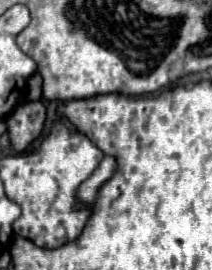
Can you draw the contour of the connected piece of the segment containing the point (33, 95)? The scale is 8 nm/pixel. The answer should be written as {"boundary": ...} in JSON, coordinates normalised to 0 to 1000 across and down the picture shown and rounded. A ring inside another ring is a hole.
{"boundary":[[[160,270],[132,293],[132,367],[179,374],[189,359],[198,359],[198,285],[189,285],[189,270]]]}

